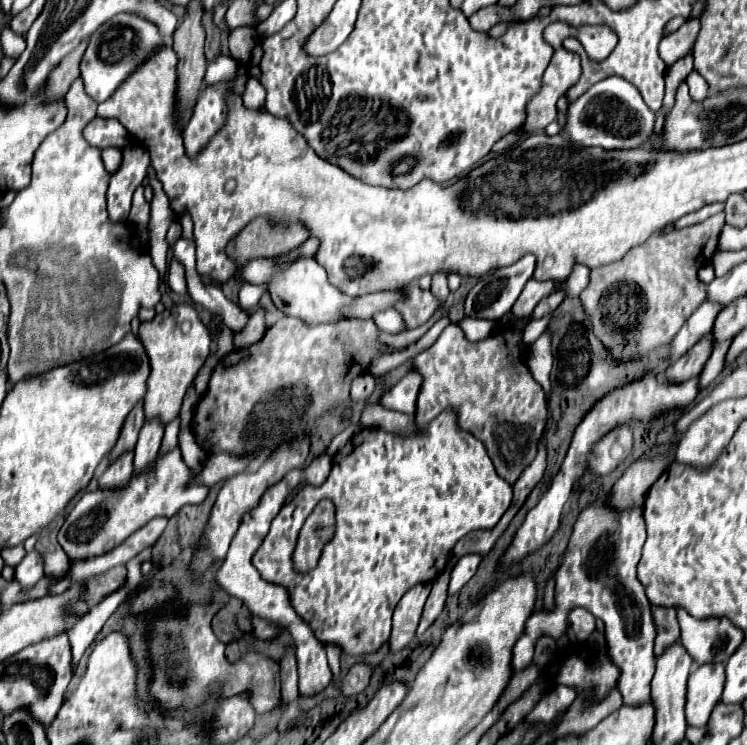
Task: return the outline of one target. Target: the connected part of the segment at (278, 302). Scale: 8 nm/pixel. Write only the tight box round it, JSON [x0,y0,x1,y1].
[267,258,353,324]

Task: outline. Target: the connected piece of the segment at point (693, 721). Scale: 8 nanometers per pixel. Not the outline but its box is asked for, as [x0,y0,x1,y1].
[685,664,725,726]

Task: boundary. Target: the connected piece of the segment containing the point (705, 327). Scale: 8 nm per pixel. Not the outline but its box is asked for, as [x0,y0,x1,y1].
[669,300,721,364]

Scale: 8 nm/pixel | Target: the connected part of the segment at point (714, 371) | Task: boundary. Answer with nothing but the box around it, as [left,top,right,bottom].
[699,340,731,388]

